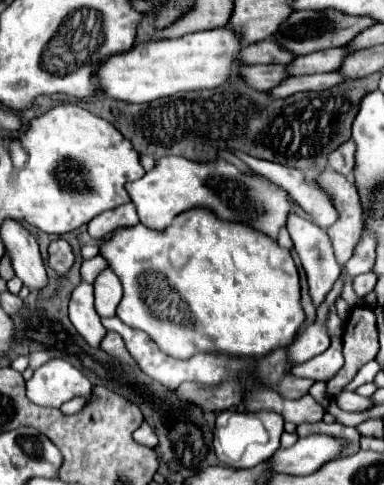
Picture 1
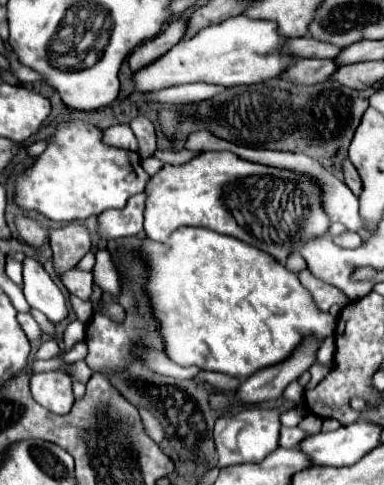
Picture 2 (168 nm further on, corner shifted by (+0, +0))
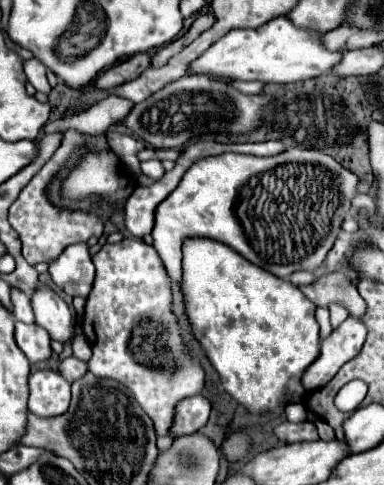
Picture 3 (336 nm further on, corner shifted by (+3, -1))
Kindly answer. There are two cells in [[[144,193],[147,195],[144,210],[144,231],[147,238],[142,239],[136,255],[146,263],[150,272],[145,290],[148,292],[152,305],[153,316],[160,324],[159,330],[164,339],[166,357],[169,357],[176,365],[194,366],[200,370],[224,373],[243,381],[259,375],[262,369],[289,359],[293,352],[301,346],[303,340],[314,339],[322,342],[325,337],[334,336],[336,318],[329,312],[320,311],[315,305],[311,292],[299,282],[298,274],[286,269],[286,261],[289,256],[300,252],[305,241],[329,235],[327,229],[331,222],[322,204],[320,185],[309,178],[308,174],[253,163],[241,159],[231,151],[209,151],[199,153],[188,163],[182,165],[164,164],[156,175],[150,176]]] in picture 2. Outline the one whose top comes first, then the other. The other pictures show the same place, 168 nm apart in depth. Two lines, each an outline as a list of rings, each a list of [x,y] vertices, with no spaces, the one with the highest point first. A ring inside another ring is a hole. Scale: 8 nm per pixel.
[[[231,151],[202,152],[182,165],[164,164],[156,175],[150,176],[144,193],[147,195],[144,231],[156,243],[168,244],[172,233],[181,226],[202,227],[243,241],[250,248],[286,264],[289,256],[300,252],[305,241],[329,235],[327,229],[331,222],[322,204],[320,185],[315,180],[308,174],[241,159]]]
[[[181,226],[181,228],[176,229],[176,232],[172,233],[168,244],[156,243],[151,239],[143,238],[136,255],[146,263],[150,272],[145,290],[148,292],[152,305],[153,316],[160,324],[159,330],[164,339],[166,357],[169,357],[171,361],[174,361],[176,365],[181,365],[181,367],[194,366],[194,368],[200,370],[224,373],[243,381],[259,375],[262,369],[283,363],[283,361],[289,359],[293,352],[301,346],[303,340],[314,339],[322,342],[325,337],[334,336],[336,331],[336,318],[331,316],[331,313],[320,311],[317,308],[311,292],[299,282],[298,274],[286,269],[286,264],[274,260],[268,253],[258,252],[258,249],[250,248],[243,241],[236,240],[233,237],[221,235],[202,227]]]

